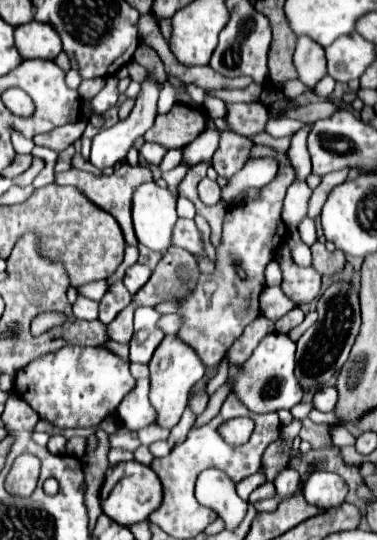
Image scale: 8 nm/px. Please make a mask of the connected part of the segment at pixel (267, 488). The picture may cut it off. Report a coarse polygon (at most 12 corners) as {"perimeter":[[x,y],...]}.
{"perimeter":[[272,482],[258,486],[250,494],[248,502],[256,504],[262,498],[272,498],[274,484]]}

